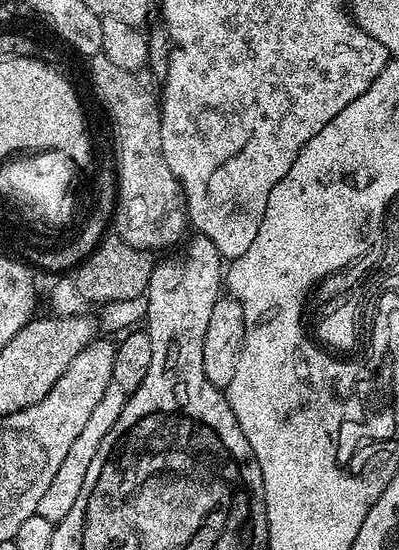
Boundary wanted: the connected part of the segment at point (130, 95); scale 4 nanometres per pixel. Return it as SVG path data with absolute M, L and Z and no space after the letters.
M101 54L89 57L88 64L90 64L90 84L94 87L94 96L102 103L103 110L110 112L110 128L114 131L112 155L118 174L118 198L114 202L113 235L119 236L125 244L138 248L141 252L157 254L161 248L173 249L187 235L188 217L186 198L182 194L178 179L174 177L172 170L168 170L160 146L162 110L156 81L146 70L141 72L120 70L120 66L112 66L112 62L108 62L108 58Z

